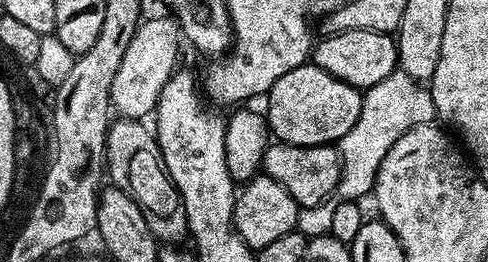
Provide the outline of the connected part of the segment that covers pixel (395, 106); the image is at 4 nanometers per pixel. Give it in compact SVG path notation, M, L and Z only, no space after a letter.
M397 69L386 80L374 84L362 94L362 112L346 136L338 143L340 152L340 179L335 197L342 202L360 202L376 189L376 173L386 152L408 130L431 123L436 118L432 91L427 85L416 82L406 72Z

